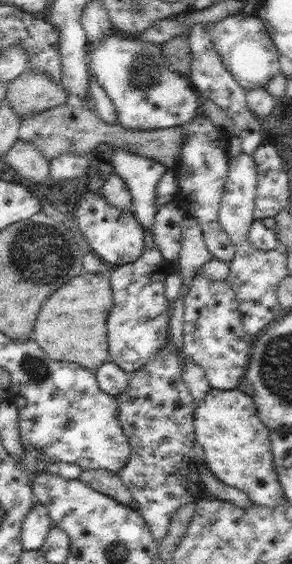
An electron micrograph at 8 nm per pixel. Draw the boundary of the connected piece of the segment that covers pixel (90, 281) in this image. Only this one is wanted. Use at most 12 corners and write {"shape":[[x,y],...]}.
{"shape":[[81,272],[43,302],[52,360],[110,361],[110,275]]}

